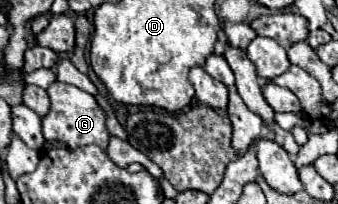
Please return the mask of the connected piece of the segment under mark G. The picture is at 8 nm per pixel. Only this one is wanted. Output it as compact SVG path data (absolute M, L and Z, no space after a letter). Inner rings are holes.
M55 81L47 87L47 93L51 97L51 111L47 117L43 117L43 137L49 141L61 141L69 149L77 149L83 145L99 145L107 147L109 143L109 131L105 127L105 113L97 105L95 97L87 91L67 85L61 81Z

